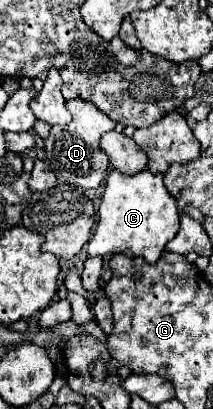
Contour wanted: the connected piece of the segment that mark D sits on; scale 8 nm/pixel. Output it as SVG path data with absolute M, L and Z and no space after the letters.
M84 99L66 101L66 107L68 111L72 111L74 119L66 127L56 125L50 129L50 135L46 139L46 149L44 149L48 165L52 167L54 173L64 177L72 185L78 185L82 189L98 189L102 183L100 179L108 175L108 157L104 155L104 151L100 151L98 141L102 133L112 131L116 123L108 115L104 115L100 109L96 109L94 103Z

